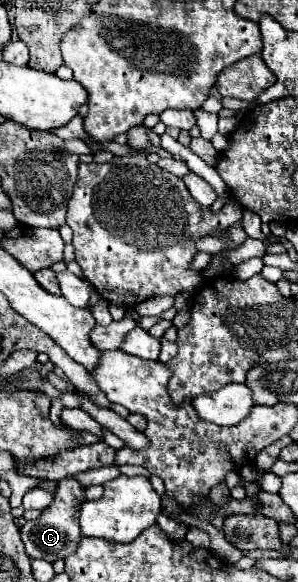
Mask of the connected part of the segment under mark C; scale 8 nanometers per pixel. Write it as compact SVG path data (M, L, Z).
M70 476L62 478L58 482L58 490L54 494L52 504L42 512L42 516L38 520L26 522L20 530L22 542L24 542L30 558L42 558L42 560L54 562L54 560L70 556L78 548L78 544L82 540L80 524L78 524L78 514L80 514L82 502L84 502L84 488L76 480L72 480Z

